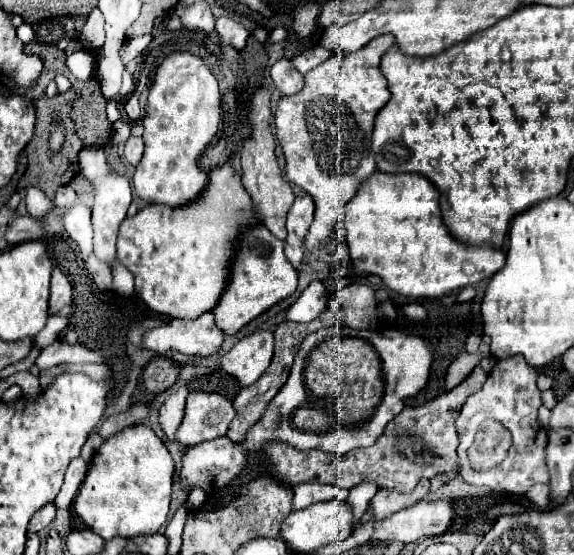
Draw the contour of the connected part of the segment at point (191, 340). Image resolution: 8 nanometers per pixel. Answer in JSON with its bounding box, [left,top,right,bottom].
[141,312,223,356]

